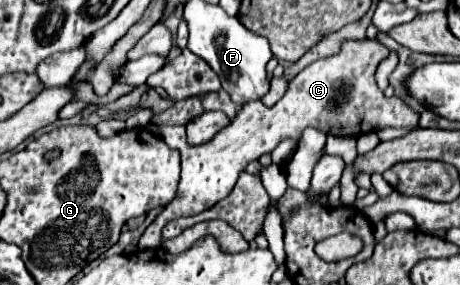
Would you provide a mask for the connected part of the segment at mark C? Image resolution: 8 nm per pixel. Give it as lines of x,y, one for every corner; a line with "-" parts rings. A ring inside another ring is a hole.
346,39
342,41
338,53
318,59
310,63
302,73
298,73
290,81
284,97
274,107
266,107
262,101
244,103
236,117
224,129
220,129
212,141
204,145
190,145
182,125
160,127
166,145
178,149
186,161
182,161
182,177
178,183
176,199
172,199
144,231
138,249
157,249
162,241
162,227
168,221
214,207
234,189
240,171
244,171
250,161
260,159
264,153
272,153
272,149
286,137
298,139
306,127
318,127
326,135
340,137
358,137
360,133
378,131
382,127
416,127
418,115
398,97
386,99
384,93
376,87
374,75
378,63
386,55
388,49
378,39

